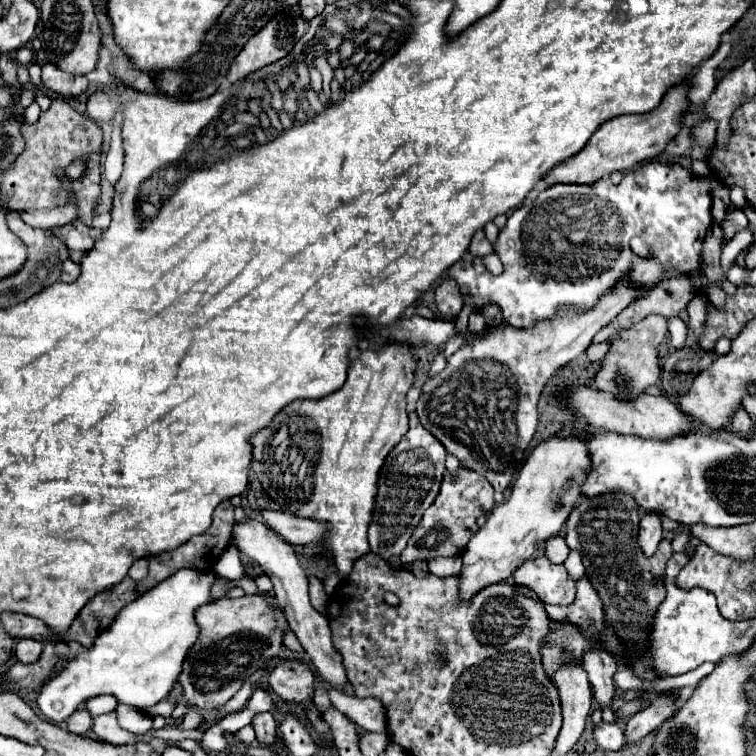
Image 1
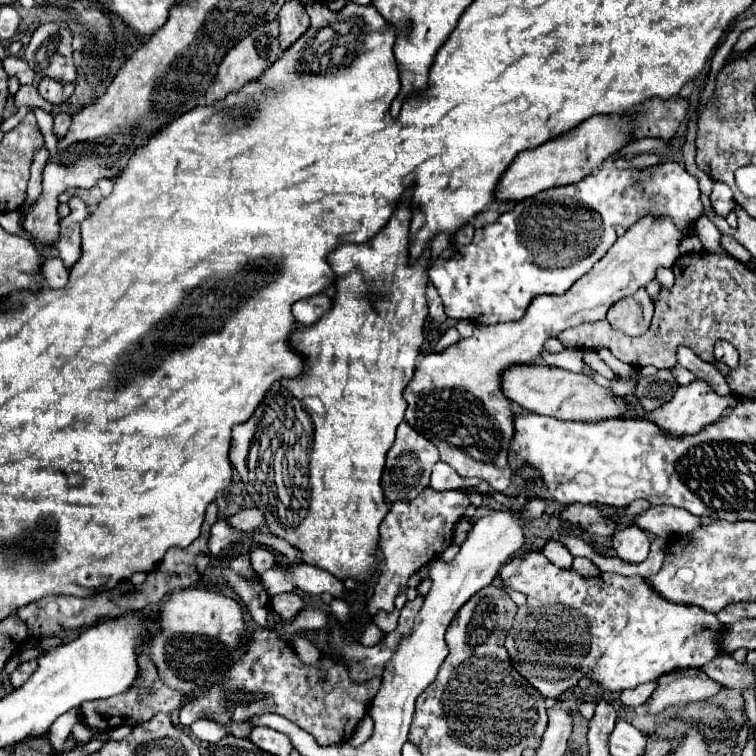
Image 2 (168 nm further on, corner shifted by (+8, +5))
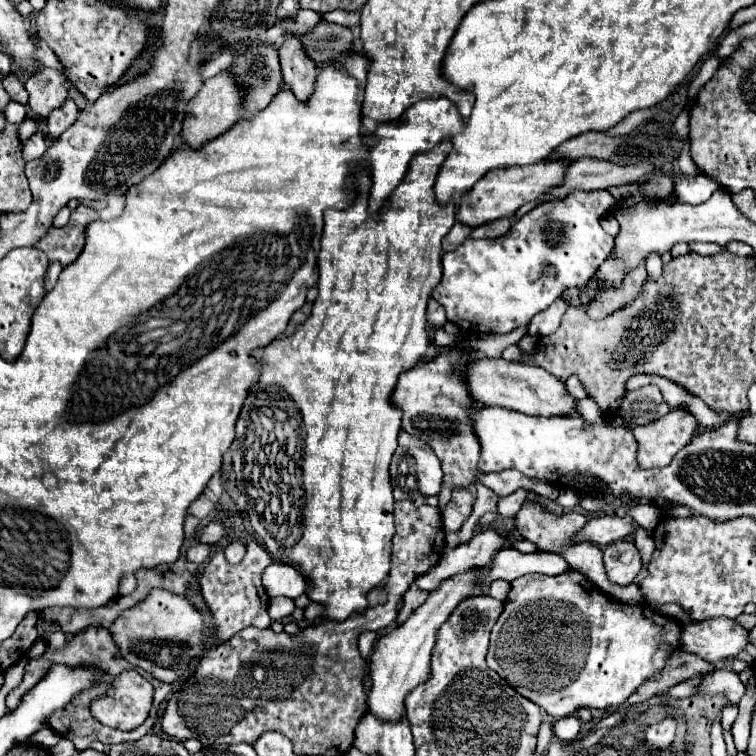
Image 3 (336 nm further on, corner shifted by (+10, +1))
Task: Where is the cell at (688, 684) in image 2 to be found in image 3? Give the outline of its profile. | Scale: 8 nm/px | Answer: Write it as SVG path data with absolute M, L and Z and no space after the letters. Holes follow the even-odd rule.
M714 670L712 674L704 676L704 680L696 686L696 694L722 694L730 702L738 704L744 694L744 684L740 682L736 672L730 670Z

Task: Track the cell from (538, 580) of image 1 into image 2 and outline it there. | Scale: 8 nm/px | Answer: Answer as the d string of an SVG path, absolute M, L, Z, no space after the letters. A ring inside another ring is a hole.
M528 550L524 558L512 558L500 572L500 578L506 586L522 592L526 596L526 604L522 608L518 608L516 616L514 616L514 624L512 628L506 632L506 642L504 642L504 648L508 650L510 654L510 660L512 660L512 666L528 680L530 686L534 686L544 698L560 698L568 688L574 688L578 686L578 682L582 678L602 686L604 690L608 692L622 692L622 690L628 690L628 688L636 688L638 684L644 684L644 682L652 682L652 680L658 680L660 676L664 676L666 672L674 672L678 668L700 668L702 664L714 660L714 656L722 654L720 648L718 648L718 634L722 632L722 624L716 620L714 614L708 614L708 612L702 612L702 608L698 606L684 606L684 604L674 604L674 602L668 602L664 598L660 598L648 584L642 576L634 576L634 578L626 578L626 576L620 576L620 574L600 574L600 576L594 576L594 578L582 578L578 572L574 570L562 570L558 566L554 566L552 562L548 562L540 552L536 550Z

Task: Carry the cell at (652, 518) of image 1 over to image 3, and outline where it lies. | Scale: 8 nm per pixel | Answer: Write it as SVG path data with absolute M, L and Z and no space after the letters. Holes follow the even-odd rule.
M620 540L612 542L604 550L604 566L608 572L608 578L616 584L630 584L634 582L636 574L642 568L640 552L634 546L632 540Z

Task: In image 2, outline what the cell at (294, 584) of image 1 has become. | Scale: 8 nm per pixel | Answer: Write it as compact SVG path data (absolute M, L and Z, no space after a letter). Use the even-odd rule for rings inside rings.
M256 546L256 548L252 548L250 556L252 556L252 558L250 558L250 560L252 560L252 568L254 568L258 574L266 572L266 568L272 568L272 566L276 564L276 558L274 558L274 554L272 554L270 550L262 548L262 546Z

